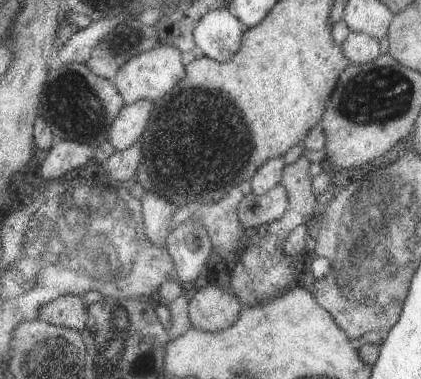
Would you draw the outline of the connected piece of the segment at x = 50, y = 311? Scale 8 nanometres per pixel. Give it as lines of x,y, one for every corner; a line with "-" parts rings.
60,296
40,308
40,320
52,326
82,332
88,320
86,302
82,296

